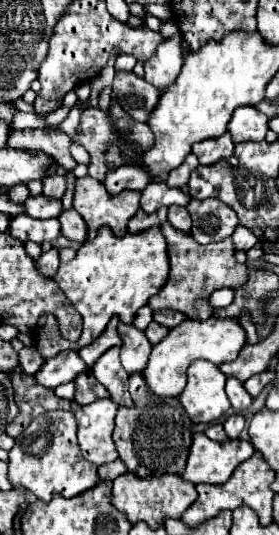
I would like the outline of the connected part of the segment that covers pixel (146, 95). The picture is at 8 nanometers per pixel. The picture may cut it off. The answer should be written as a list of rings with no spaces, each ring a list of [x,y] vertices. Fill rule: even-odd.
[[[116,72],[112,82],[112,100],[116,100],[136,122],[146,122],[156,106],[160,90],[134,72]]]

